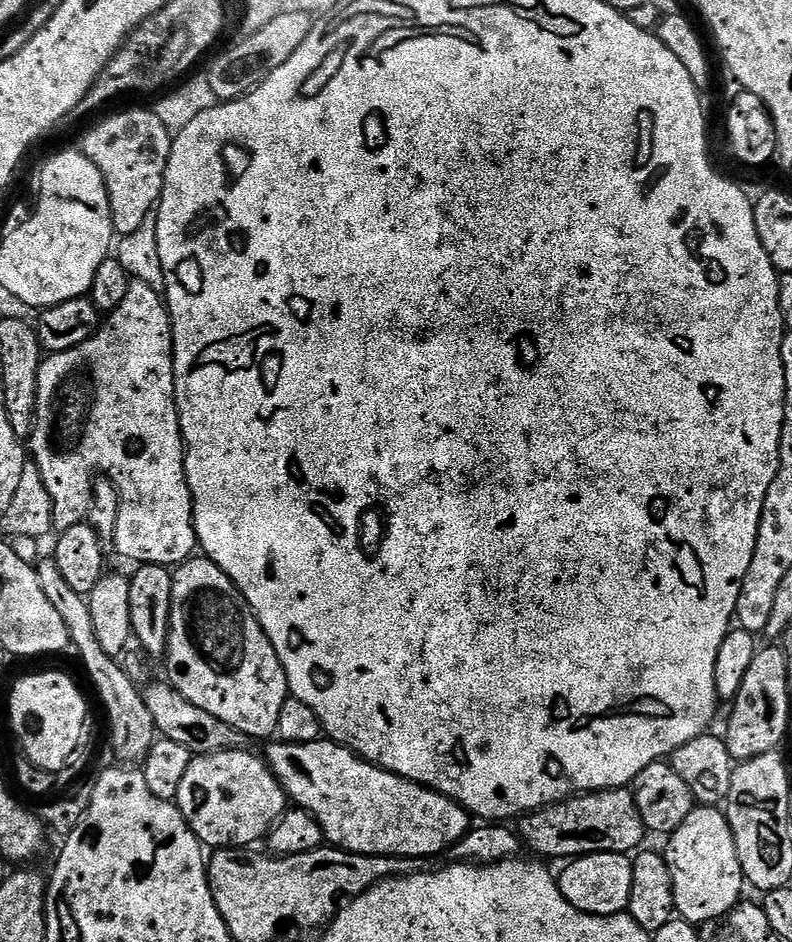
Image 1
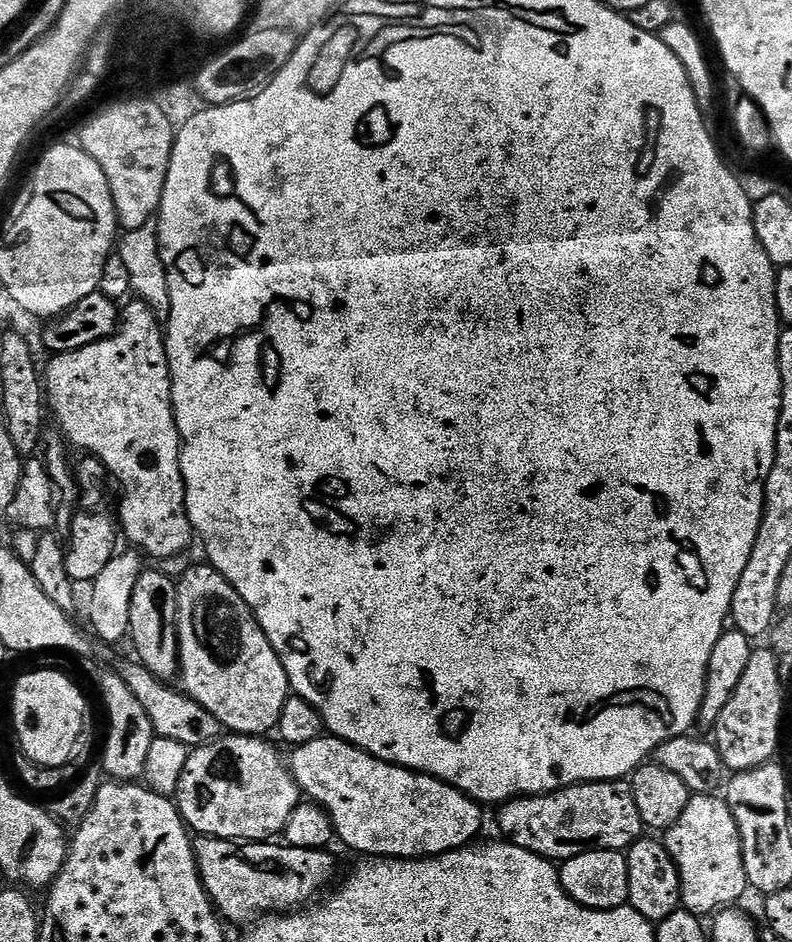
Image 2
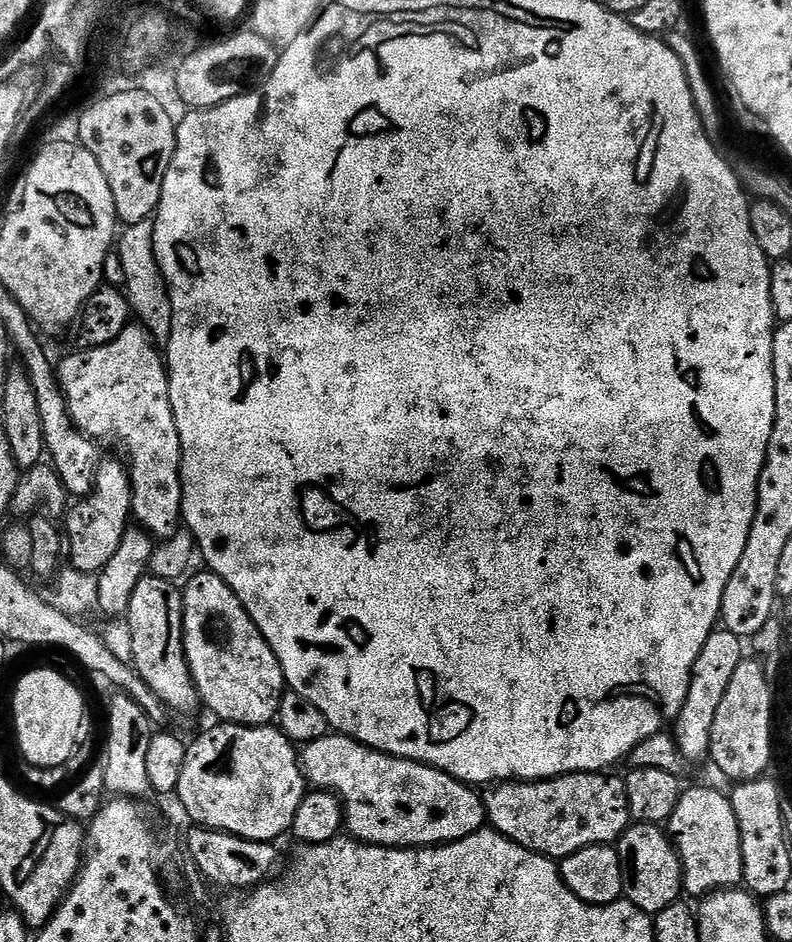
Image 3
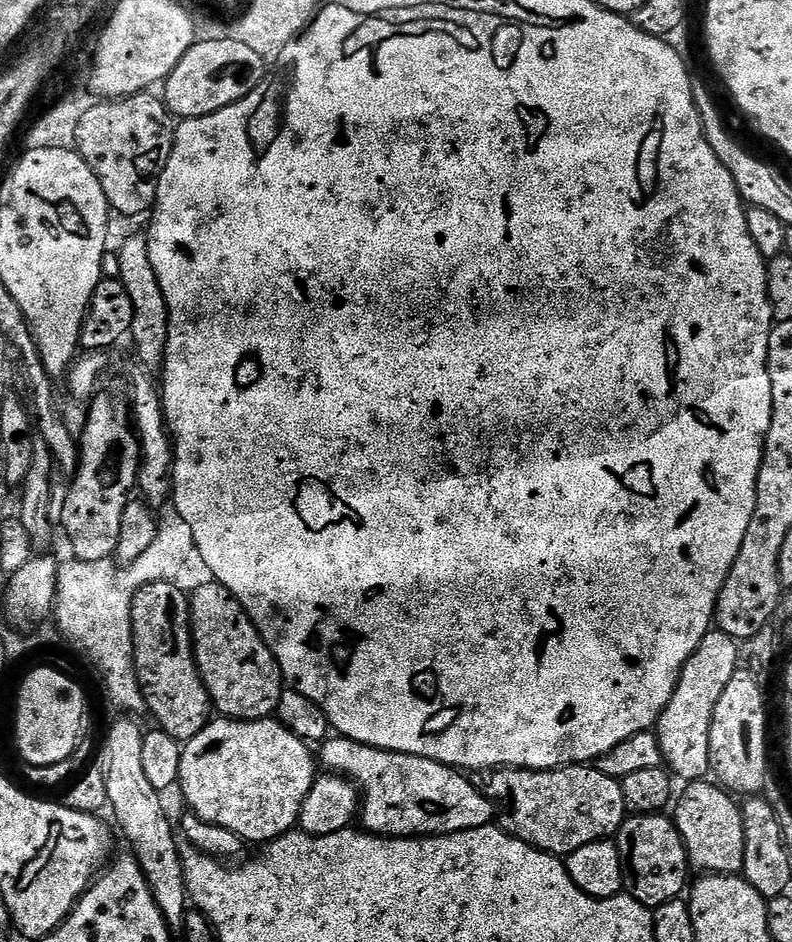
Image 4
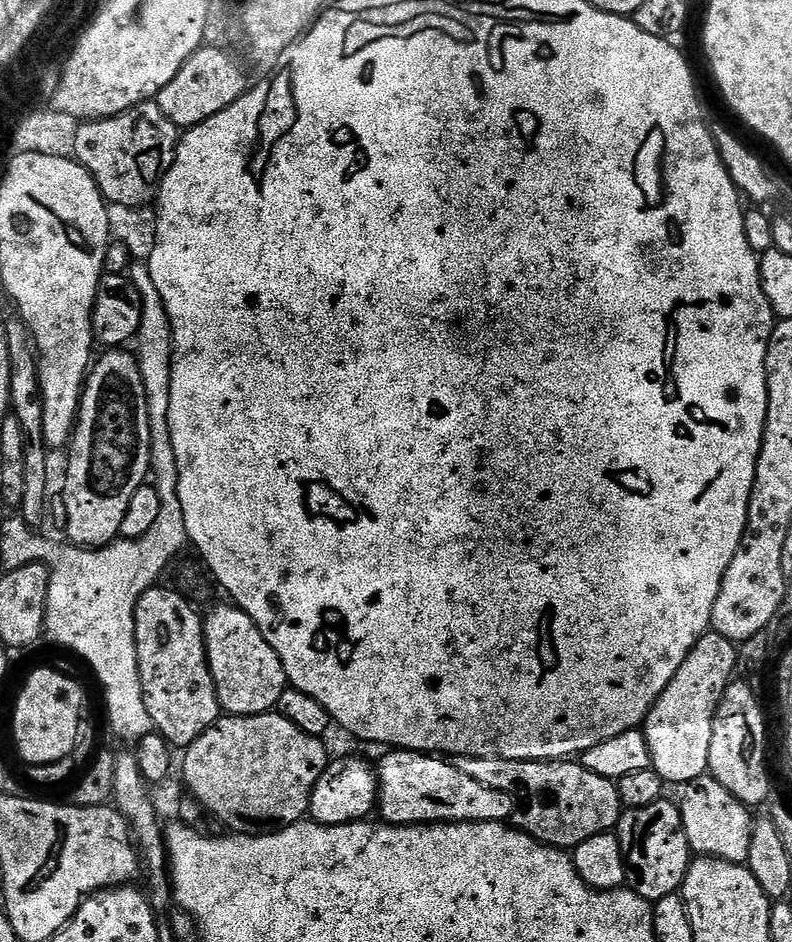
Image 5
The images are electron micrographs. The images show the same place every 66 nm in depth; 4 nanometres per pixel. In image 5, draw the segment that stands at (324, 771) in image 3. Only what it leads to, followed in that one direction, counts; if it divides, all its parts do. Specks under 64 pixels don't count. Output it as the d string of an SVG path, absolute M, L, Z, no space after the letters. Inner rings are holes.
M403 750L385 751L380 760L380 768L375 769L378 781L378 816L385 824L469 824L470 822L498 822L503 824L513 819L516 807L502 790L490 790L474 778L466 778L455 763L436 754L405 752Z

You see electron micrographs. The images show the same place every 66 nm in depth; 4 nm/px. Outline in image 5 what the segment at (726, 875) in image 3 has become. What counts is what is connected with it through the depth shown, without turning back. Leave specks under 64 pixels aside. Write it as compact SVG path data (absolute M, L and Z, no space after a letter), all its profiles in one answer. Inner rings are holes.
M711 774L694 778L689 784L683 785L679 792L682 826L693 853L700 858L747 865L754 823L754 816L748 813L751 812L749 805L734 798L734 794L730 794L730 790L726 790L726 786L722 786L722 782L718 782Z

